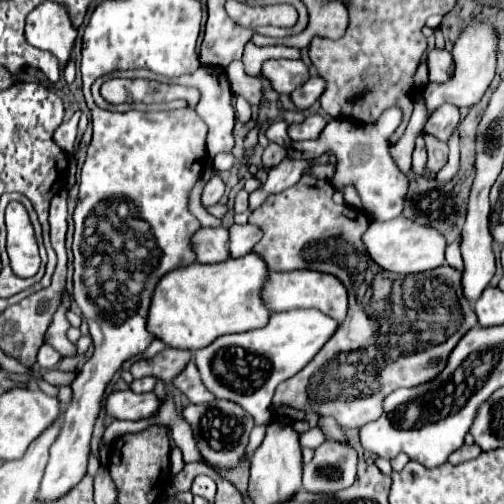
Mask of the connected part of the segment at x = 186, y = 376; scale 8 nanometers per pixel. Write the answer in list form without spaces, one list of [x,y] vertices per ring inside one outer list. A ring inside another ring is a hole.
[[[193,362],[187,364],[187,368],[175,378],[175,388],[179,392],[183,392],[193,404],[203,404],[203,402],[211,402],[215,396],[203,386],[201,382],[201,376],[199,376],[199,370]]]

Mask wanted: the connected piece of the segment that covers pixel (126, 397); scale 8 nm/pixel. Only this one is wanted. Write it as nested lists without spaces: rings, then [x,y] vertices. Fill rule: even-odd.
[[[115,390],[105,398],[105,414],[113,420],[141,420],[157,412],[161,400],[147,392],[135,394],[131,390]]]

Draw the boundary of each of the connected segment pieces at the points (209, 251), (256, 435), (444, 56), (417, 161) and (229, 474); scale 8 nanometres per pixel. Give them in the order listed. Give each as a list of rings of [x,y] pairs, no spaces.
[[[199,228],[193,234],[193,252],[197,252],[197,262],[215,264],[229,258],[229,230],[219,228]]]
[[[255,426],[255,428],[253,428],[253,432],[251,432],[251,438],[249,438],[249,446],[247,446],[247,450],[245,450],[249,456],[251,456],[251,454],[255,452],[255,448],[257,448],[257,446],[263,442],[265,428],[267,428],[267,426]]]
[[[431,48],[427,52],[427,66],[429,66],[429,80],[443,82],[443,80],[449,80],[453,72],[453,58],[445,48],[443,50]]]
[[[419,134],[415,140],[415,150],[413,150],[413,170],[417,172],[417,176],[425,172],[425,162],[427,162],[427,152],[423,144],[423,134]]]
[[[243,456],[241,462],[237,462],[237,468],[213,468],[217,474],[221,474],[223,478],[227,478],[233,486],[237,486],[237,490],[241,492],[243,498],[249,498],[249,490],[247,490],[247,484],[249,484],[249,458]]]

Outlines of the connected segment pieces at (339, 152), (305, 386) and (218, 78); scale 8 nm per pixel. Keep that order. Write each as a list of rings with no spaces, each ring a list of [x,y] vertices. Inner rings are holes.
[[[390,108],[381,114],[373,124],[357,124],[352,118],[335,118],[331,120],[317,140],[293,142],[291,156],[296,159],[317,160],[317,150],[321,154],[333,154],[337,158],[335,176],[331,184],[335,190],[343,190],[345,186],[355,186],[363,208],[373,212],[377,220],[391,220],[401,216],[405,192],[407,192],[407,176],[399,172],[389,152],[389,137],[401,123],[401,110]]]
[[[301,176],[295,186],[279,194],[271,194],[255,212],[249,214],[249,224],[259,226],[263,232],[263,238],[255,244],[253,252],[261,256],[261,260],[265,260],[267,270],[289,272],[309,268],[317,272],[327,272],[337,276],[345,284],[349,296],[349,312],[347,318],[337,326],[337,334],[333,334],[325,342],[321,352],[313,356],[313,360],[305,368],[301,368],[297,376],[291,376],[277,386],[273,408],[277,408],[279,404],[289,404],[297,410],[331,416],[337,420],[339,426],[345,428],[357,428],[361,424],[367,424],[369,420],[377,420],[377,416],[381,416],[385,396],[389,396],[397,388],[413,388],[425,384],[427,380],[435,380],[443,372],[445,360],[449,358],[461,336],[477,324],[473,306],[463,296],[461,270],[441,266],[437,270],[437,276],[381,276],[385,272],[369,258],[365,258],[361,236],[369,226],[367,222],[369,218],[363,210],[347,204],[335,204],[331,184],[313,176]],[[379,282],[385,282],[385,288],[381,286],[379,304],[375,304],[373,290],[379,290]]]
[[[201,66],[197,72],[181,76],[181,78],[173,78],[169,80],[173,84],[183,84],[183,86],[195,86],[201,90],[201,100],[195,106],[195,112],[199,114],[199,118],[207,124],[209,134],[207,134],[207,154],[213,158],[219,152],[231,152],[235,146],[233,140],[233,106],[231,106],[231,88],[227,82],[227,76],[221,68],[217,66]]]

